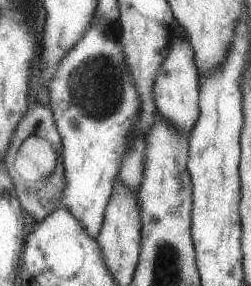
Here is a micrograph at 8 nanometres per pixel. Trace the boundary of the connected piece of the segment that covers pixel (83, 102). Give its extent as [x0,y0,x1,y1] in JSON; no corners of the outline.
[48,17,139,239]

